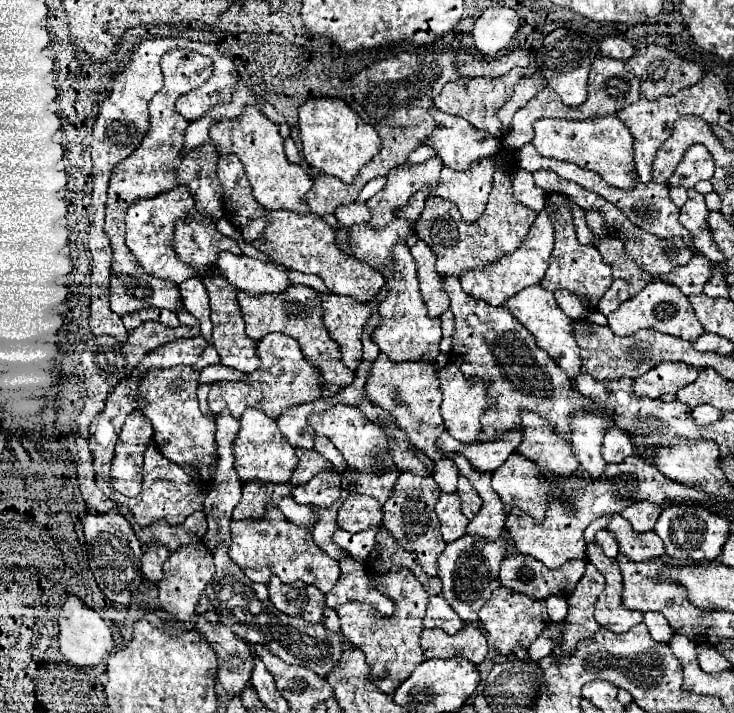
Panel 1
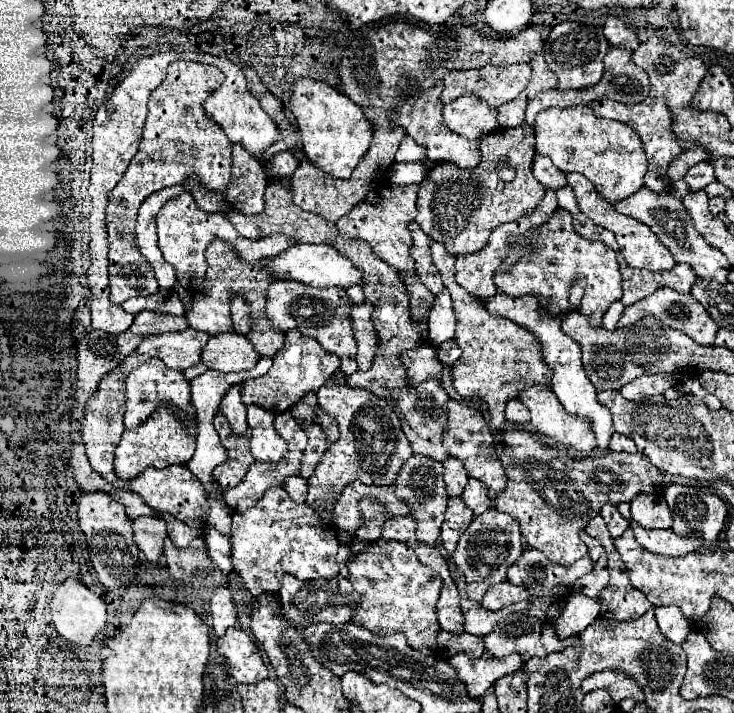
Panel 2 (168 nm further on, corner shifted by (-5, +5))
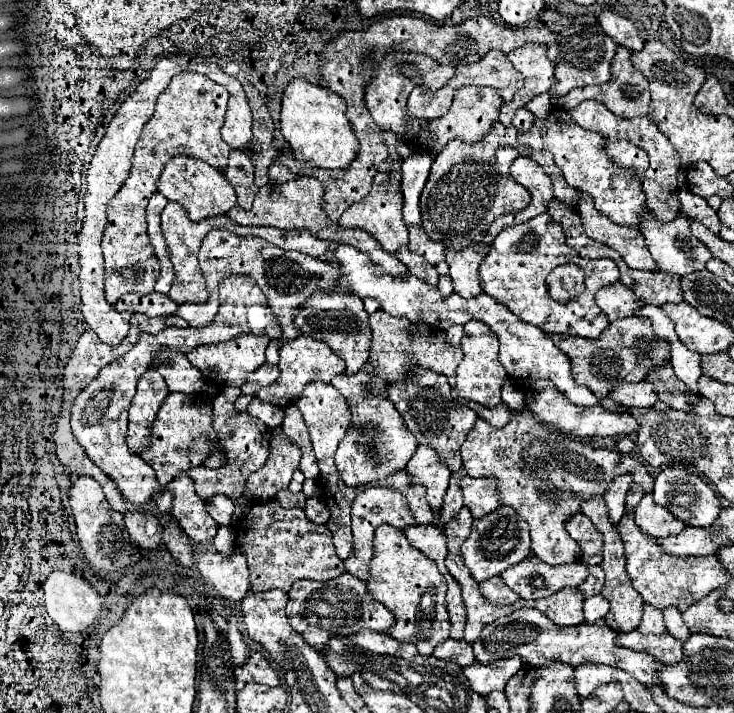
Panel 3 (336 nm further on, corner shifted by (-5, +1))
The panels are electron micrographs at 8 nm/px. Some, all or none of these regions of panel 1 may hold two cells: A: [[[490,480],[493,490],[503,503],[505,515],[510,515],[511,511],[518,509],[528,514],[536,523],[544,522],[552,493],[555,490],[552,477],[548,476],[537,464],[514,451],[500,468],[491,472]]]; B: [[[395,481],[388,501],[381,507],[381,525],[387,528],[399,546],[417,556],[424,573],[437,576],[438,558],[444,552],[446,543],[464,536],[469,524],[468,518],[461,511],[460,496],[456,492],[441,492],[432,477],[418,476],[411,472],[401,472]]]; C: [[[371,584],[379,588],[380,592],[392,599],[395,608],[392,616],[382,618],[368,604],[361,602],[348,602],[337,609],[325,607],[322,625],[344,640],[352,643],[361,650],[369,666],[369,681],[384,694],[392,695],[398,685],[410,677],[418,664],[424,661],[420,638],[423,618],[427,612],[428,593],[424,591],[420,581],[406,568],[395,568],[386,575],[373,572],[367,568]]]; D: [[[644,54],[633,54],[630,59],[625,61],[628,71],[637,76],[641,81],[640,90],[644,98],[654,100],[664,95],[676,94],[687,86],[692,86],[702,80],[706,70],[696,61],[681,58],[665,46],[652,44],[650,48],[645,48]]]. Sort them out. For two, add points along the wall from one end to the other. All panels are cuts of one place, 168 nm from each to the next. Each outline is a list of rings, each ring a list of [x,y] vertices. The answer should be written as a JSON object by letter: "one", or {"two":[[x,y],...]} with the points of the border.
{"A":"one","B":{"two":[[441,492],[436,500],[434,510],[440,535],[446,542]]},"C":{"two":[[336,609],[339,623],[343,637]]},"D":"one"}

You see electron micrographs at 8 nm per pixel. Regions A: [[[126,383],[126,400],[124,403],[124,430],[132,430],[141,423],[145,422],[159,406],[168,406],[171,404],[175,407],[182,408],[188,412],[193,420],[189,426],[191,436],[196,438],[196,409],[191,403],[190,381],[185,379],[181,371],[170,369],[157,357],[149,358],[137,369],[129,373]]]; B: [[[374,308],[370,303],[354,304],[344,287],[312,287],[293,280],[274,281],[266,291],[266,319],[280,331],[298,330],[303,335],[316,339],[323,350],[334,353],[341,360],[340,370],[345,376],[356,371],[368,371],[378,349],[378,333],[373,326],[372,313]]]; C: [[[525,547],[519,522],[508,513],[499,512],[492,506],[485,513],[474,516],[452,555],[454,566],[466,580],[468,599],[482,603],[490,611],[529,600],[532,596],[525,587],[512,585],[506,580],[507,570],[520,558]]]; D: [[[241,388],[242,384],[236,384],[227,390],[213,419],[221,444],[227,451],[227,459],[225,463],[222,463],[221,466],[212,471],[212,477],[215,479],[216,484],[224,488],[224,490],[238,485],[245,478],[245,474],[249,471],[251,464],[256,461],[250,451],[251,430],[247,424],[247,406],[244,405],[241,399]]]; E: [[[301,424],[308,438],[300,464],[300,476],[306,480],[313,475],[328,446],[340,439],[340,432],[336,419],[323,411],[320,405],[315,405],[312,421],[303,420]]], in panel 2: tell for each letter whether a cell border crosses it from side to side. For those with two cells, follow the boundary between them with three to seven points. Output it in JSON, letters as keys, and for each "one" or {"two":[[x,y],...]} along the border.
{"A":"one","B":{"two":[[354,304],[349,309],[349,317],[357,346],[355,359],[358,369]]},"C":{"two":[[505,580],[503,579],[493,584],[484,593],[480,601]]},"D":{"two":[[218,409],[227,419],[230,429],[234,433],[242,434],[248,428]]},"E":{"two":[[311,422],[314,422],[323,432],[327,446]]}}

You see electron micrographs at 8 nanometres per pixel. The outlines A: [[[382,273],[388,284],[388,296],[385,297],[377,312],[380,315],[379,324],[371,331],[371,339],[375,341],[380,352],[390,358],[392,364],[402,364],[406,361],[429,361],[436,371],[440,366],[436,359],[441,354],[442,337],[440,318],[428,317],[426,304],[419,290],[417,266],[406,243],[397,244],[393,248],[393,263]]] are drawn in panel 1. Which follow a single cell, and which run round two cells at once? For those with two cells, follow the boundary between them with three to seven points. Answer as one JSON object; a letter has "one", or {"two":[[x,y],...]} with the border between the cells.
{"A":"one"}

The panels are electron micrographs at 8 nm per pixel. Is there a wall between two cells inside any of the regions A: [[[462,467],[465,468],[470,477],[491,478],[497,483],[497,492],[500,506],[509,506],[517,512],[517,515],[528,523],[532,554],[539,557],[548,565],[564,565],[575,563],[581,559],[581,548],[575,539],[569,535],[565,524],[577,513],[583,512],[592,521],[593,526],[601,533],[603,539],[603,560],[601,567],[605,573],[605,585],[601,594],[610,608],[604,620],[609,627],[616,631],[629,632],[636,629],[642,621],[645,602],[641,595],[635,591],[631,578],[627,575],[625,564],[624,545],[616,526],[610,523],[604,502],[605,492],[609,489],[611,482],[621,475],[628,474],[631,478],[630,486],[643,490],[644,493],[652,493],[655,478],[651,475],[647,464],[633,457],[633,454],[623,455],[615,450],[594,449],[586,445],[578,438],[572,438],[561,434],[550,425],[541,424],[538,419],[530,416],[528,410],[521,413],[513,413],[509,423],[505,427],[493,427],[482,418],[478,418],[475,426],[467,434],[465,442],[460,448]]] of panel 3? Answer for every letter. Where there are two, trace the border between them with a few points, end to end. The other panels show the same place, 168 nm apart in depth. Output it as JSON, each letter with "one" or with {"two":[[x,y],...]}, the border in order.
{"A":{"two":[[603,497],[587,498],[581,504],[581,511]]}}

